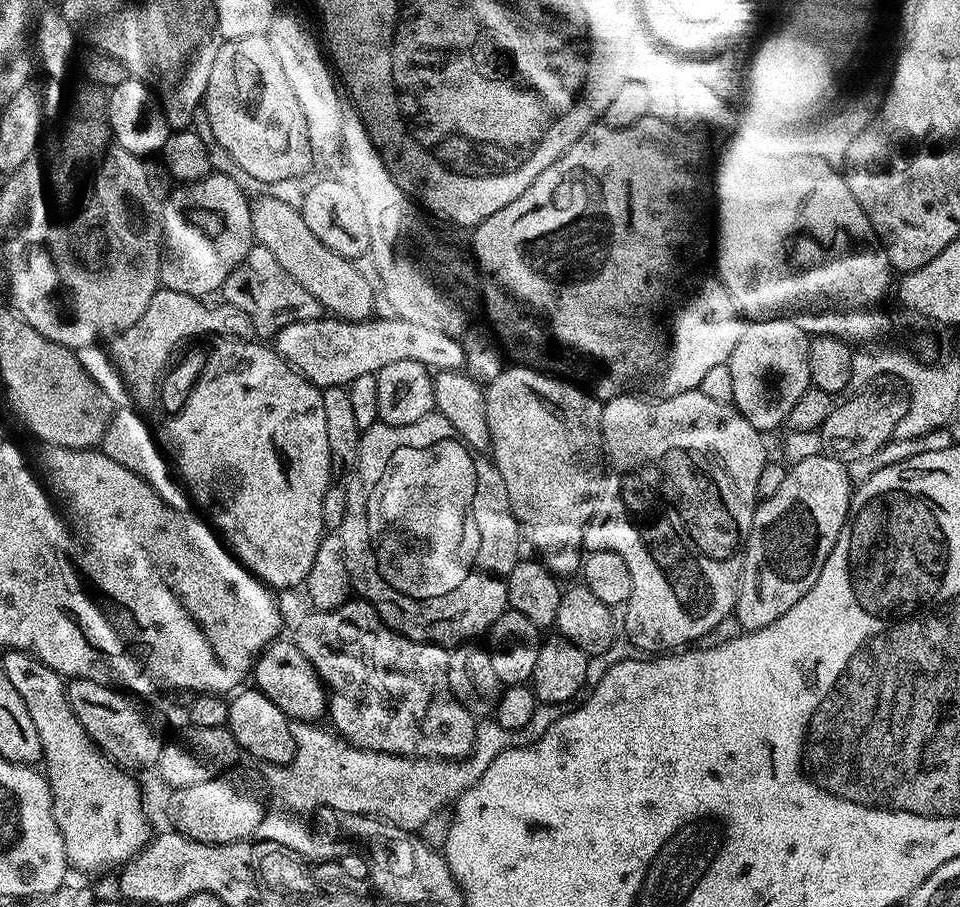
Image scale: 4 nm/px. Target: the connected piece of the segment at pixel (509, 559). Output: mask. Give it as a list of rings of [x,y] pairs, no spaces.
[[[433,414],[410,426],[390,426],[377,422],[374,426],[363,429],[360,433],[358,462],[347,485],[346,518],[338,530],[344,543],[344,561],[352,579],[355,595],[372,604],[385,624],[389,624],[394,631],[409,636],[412,640],[423,640],[426,644],[441,646],[459,646],[483,637],[493,622],[504,612],[509,611],[508,575],[514,570],[516,561],[521,559],[522,533],[508,501],[506,482],[502,474],[498,474],[496,465],[491,459],[469,446],[446,418]]]

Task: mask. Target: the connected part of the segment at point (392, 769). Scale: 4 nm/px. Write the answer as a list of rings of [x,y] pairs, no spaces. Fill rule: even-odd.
[[[537,703],[534,718],[530,718],[530,722],[522,726],[522,730],[506,730],[506,726],[502,726],[495,718],[481,719],[476,726],[476,747],[462,760],[425,760],[362,750],[327,727],[316,728],[320,726],[313,726],[308,722],[301,723],[292,730],[296,743],[296,753],[292,761],[289,764],[273,764],[267,769],[269,793],[267,792],[264,817],[258,826],[255,839],[292,845],[293,850],[303,848],[308,835],[314,832],[312,815],[319,808],[333,808],[336,812],[360,812],[356,814],[364,818],[379,817],[381,821],[394,824],[397,828],[416,830],[412,828],[420,828],[423,824],[430,823],[447,804],[448,807],[455,805],[460,796],[470,790],[482,778],[482,774],[486,774],[490,762],[494,762],[498,754],[502,754],[508,748],[521,748],[538,742],[538,738],[542,738],[542,734],[546,734],[546,730],[550,730],[550,726],[554,726],[554,722],[558,722],[558,718],[563,716],[565,711],[565,705],[562,704]]]

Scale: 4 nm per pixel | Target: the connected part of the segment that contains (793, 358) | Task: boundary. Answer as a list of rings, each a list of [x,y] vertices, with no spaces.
[[[777,318],[775,320],[754,320],[745,327],[742,342],[734,350],[732,359],[727,365],[734,374],[734,398],[732,404],[742,415],[761,432],[769,434],[775,428],[784,428],[790,418],[794,406],[798,406],[798,398],[806,394],[812,387],[812,374],[810,372],[810,346],[812,341],[810,333],[802,330],[795,320]]]

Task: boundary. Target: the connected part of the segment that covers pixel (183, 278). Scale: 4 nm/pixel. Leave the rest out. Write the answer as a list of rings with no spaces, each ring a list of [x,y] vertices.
[[[212,172],[194,184],[180,184],[173,187],[167,200],[163,201],[164,213],[164,246],[160,257],[160,283],[170,290],[178,290],[178,294],[190,294],[208,298],[211,292],[219,293],[224,287],[226,278],[230,278],[230,270],[238,266],[246,258],[246,254],[254,247],[252,223],[250,222],[250,198],[226,174]]]

